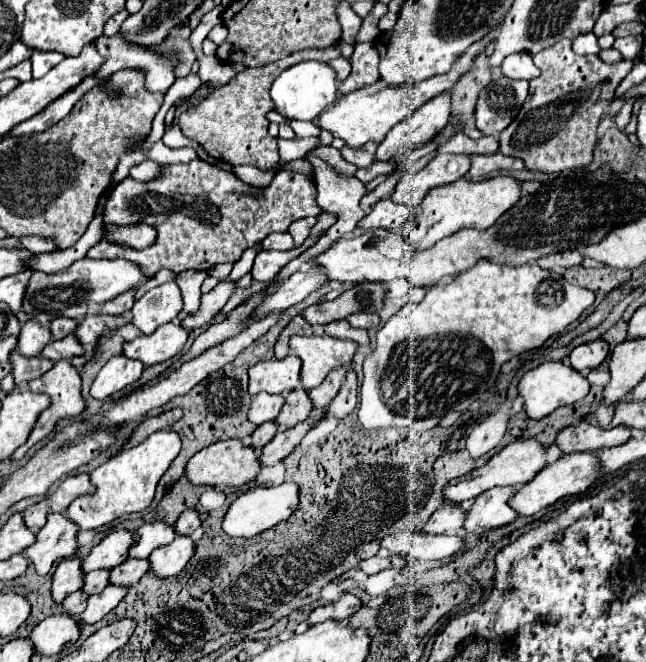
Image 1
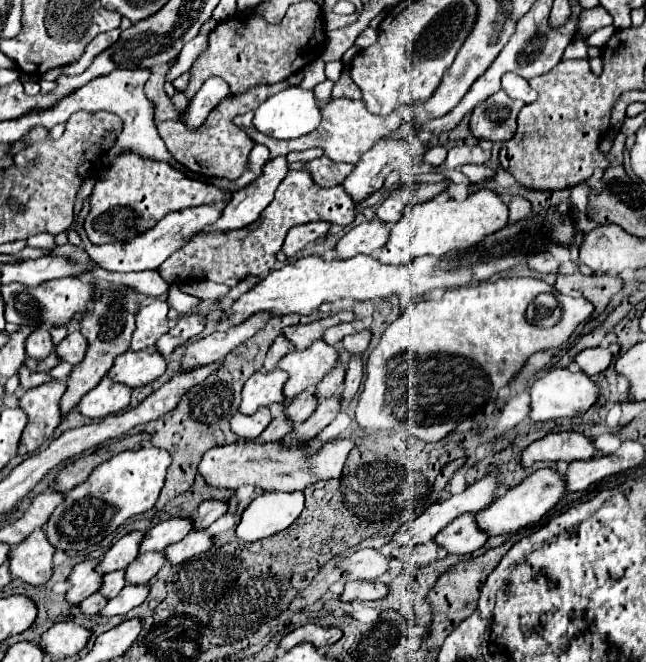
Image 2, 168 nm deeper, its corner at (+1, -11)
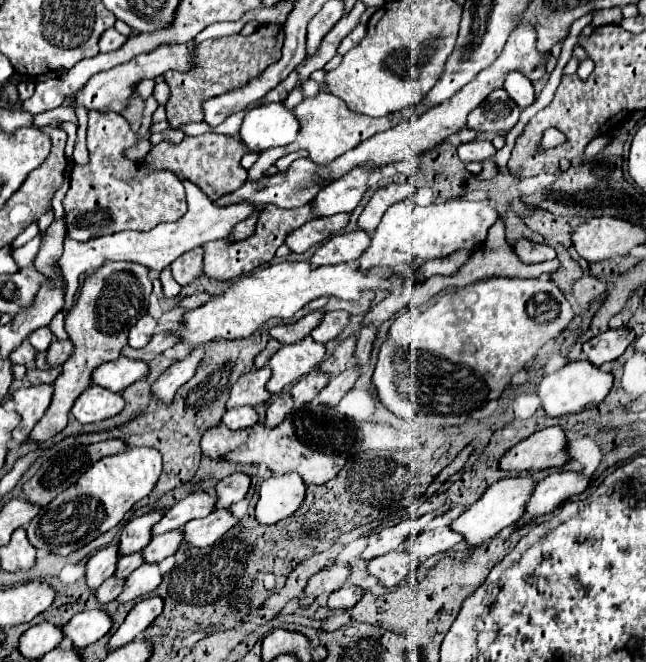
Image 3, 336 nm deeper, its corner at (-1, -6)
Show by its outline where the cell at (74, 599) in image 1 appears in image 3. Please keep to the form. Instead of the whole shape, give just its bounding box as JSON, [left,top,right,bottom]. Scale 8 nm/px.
[95,576,125,604]

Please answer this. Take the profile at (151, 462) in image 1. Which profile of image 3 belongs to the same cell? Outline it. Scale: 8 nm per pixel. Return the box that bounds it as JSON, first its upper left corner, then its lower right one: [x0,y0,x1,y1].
[25,448,161,556]

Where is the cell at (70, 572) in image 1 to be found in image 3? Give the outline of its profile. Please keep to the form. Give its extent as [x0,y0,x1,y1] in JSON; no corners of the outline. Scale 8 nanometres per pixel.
[85,544,117,590]

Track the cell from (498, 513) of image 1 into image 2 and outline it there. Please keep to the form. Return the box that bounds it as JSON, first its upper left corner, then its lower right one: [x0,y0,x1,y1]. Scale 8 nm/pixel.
[435,515,487,555]

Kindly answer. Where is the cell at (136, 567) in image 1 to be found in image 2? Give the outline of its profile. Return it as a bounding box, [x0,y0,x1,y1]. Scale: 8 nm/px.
[125,551,165,583]

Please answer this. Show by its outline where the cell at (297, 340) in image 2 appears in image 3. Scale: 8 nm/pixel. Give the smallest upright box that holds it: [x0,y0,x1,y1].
[271,310,325,344]

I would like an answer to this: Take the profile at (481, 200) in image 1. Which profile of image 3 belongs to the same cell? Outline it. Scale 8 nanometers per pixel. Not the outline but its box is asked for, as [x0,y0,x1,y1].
[359,198,499,270]

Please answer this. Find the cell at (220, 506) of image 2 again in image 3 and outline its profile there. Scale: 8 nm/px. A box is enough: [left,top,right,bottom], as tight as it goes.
[215,474,249,510]

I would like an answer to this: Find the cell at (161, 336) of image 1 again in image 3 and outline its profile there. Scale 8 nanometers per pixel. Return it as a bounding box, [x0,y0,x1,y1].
[93,356,149,392]

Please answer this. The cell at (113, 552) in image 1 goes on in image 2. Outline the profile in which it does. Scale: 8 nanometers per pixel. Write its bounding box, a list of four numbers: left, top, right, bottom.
[97,531,143,573]

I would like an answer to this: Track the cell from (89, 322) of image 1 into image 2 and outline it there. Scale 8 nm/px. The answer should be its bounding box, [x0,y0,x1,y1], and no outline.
[55,331,85,365]

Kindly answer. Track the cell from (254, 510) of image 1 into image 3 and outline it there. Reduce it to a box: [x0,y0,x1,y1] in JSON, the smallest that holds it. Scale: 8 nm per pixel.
[255,472,305,524]

